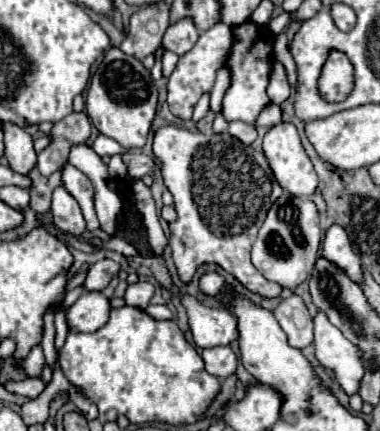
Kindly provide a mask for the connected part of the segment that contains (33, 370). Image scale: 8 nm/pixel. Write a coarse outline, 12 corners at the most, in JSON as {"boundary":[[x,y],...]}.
{"boundary":[[36,346],[24,360],[24,374],[28,378],[42,376],[44,354]]}

